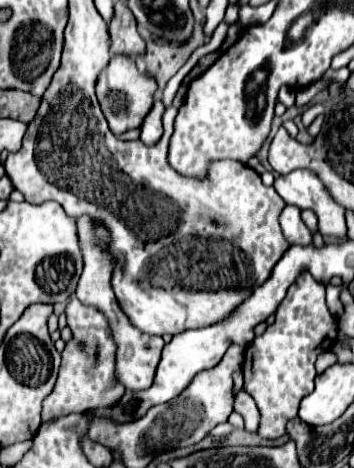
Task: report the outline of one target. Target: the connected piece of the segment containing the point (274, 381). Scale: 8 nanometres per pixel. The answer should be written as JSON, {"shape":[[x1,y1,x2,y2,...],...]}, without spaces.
{"shape":[[309,272,299,274,289,286,275,316,275,322,247,346,249,354,243,366,245,390,253,396,261,414,257,428,261,438,285,434,285,422,297,416,301,398,313,392,317,354,331,350,337,340,337,322,325,304,325,286,317,284]]}

